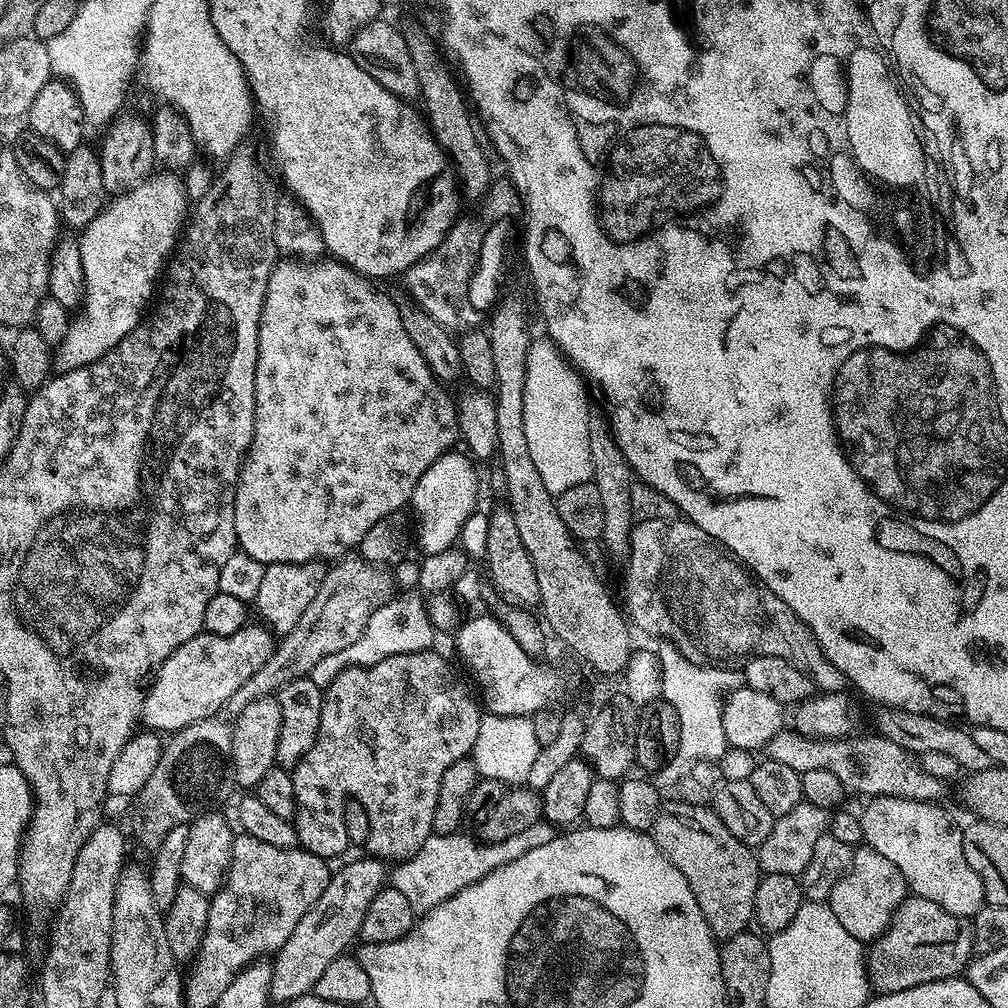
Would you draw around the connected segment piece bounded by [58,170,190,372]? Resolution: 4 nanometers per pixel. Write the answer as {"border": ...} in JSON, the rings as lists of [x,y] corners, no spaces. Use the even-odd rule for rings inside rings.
{"border":[[[160,170],[149,176],[134,190],[113,199],[100,211],[98,218],[94,218],[94,222],[90,222],[90,226],[79,233],[82,270],[84,281],[88,286],[86,293],[88,316],[78,316],[73,319],[68,337],[59,347],[59,359],[60,356],[64,359],[63,371],[69,372],[102,358],[107,352],[112,351],[118,342],[122,342],[126,334],[130,334],[141,324],[146,309],[153,303],[152,291],[156,288],[156,279],[159,276],[161,279],[170,257],[175,253],[189,216],[190,201],[184,189],[183,179],[167,170]]]}

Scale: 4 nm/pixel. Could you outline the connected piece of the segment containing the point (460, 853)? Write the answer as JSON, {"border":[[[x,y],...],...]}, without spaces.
{"border":[[[539,820],[534,826],[528,826],[519,834],[498,844],[485,844],[477,841],[475,837],[464,836],[465,833],[452,833],[450,835],[438,835],[432,833],[424,844],[420,846],[412,857],[403,859],[392,874],[390,874],[391,887],[396,888],[400,894],[405,895],[413,910],[413,913],[423,914],[430,911],[436,905],[440,905],[446,898],[456,896],[466,886],[480,881],[507,862],[514,862],[522,858],[535,847],[544,846],[552,841],[556,835],[555,828],[551,824]]]}

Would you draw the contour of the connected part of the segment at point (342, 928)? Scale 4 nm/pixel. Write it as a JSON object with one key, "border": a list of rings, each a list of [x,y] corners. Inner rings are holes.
{"border":[[[380,858],[365,859],[349,859],[340,870],[329,875],[322,898],[306,910],[302,922],[294,926],[294,934],[290,934],[279,952],[275,953],[271,961],[272,996],[277,1001],[298,998],[311,992],[326,966],[330,966],[334,958],[345,955],[357,943],[362,918],[366,918],[370,902],[374,902],[376,895],[386,887],[385,861]]]}

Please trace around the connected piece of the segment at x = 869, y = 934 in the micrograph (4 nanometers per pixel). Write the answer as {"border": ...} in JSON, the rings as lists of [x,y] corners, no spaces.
{"border":[[[860,846],[853,851],[850,870],[841,878],[838,886],[834,886],[826,903],[840,917],[842,926],[846,926],[849,934],[862,942],[871,942],[892,923],[892,913],[898,911],[905,898],[906,885],[898,866],[894,866],[890,858],[882,858],[878,850]]]}

